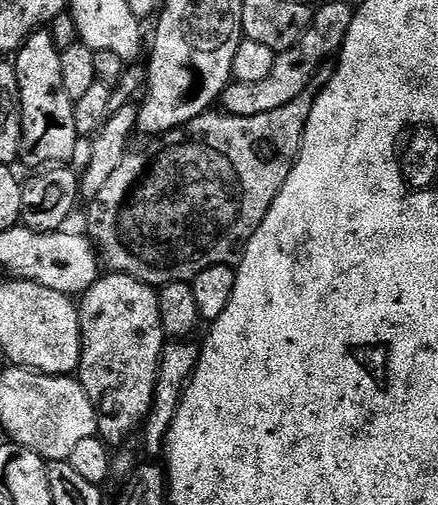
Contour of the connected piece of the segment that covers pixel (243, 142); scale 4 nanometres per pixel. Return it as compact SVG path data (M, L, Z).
M315 91L303 92L298 94L298 98L294 98L294 102L286 102L286 106L281 106L279 110L270 110L270 114L229 116L223 110L204 112L198 118L190 121L186 127L175 128L173 132L168 132L165 136L153 139L151 141L152 149L149 152L135 152L135 150L125 152L118 170L114 170L114 174L110 174L108 181L102 185L102 190L98 190L98 198L94 198L87 205L88 229L86 229L86 232L92 243L102 253L103 263L107 267L109 264L112 267L109 269L113 273L132 276L135 280L143 282L143 284L153 286L173 284L179 280L191 282L198 274L202 274L202 270L206 270L210 266L232 264L241 255L248 239L262 226L262 222L266 218L274 198L278 198L278 194L282 190L293 164L296 163L300 153L300 144L304 140L304 131L310 118L310 110L314 106L316 98L317 93Z

